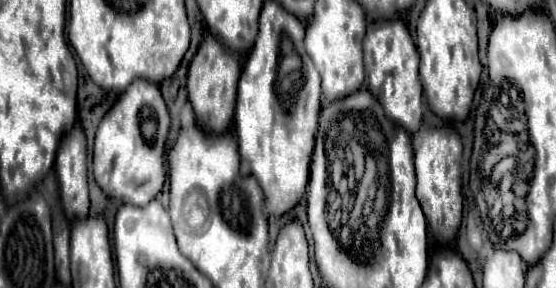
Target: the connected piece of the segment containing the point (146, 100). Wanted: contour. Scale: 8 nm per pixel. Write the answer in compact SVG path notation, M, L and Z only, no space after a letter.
M135 79L119 101L105 113L95 133L93 177L109 199L131 205L147 205L165 185L167 135L171 127L169 109L159 87L145 79Z

